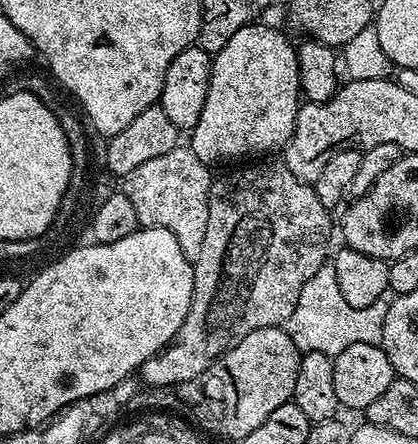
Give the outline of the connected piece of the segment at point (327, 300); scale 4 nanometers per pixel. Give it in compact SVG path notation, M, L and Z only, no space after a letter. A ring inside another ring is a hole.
M333 265L321 266L304 284L300 292L300 300L284 323L284 328L302 354L308 352L324 352L328 355L339 354L348 348L348 344L379 344L382 340L384 316L388 312L390 302L385 297L368 304L368 308L352 308L348 300L340 292L340 284L336 284L336 272Z

